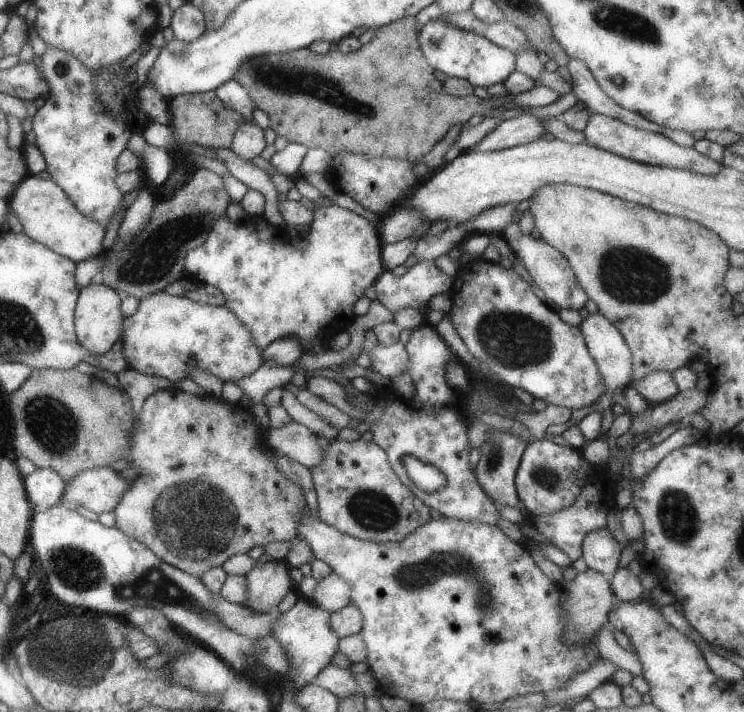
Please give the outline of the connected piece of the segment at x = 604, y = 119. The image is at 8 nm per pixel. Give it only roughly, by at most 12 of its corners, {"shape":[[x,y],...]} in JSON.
{"shape":[[605,115],[585,144],[630,161],[708,177],[720,162]]}

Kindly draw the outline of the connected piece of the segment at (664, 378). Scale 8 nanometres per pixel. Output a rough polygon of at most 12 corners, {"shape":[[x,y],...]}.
{"shape":[[670,372],[633,379],[634,389],[650,405],[678,393]]}

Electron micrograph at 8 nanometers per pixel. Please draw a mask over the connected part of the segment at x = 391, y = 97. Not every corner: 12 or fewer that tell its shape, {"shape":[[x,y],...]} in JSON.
{"shape":[[415,17],[232,78],[289,143],[419,162],[506,108],[451,96]]}

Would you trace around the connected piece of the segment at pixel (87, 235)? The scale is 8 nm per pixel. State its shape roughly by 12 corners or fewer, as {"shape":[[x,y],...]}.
{"shape":[[25,175],[7,206],[22,232],[78,263],[105,229],[51,179]]}

